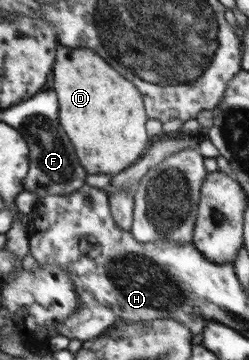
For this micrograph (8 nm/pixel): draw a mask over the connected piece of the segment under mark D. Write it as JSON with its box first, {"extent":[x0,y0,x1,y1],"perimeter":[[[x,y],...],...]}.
{"extent":[53,45,149,176],"perimeter":[[[57,45],[59,65],[55,65],[53,87],[59,95],[59,117],[63,117],[63,129],[71,133],[71,141],[75,141],[79,161],[83,161],[87,173],[115,176],[135,163],[149,147],[143,97],[133,83],[121,77],[98,53],[91,49]]]}

